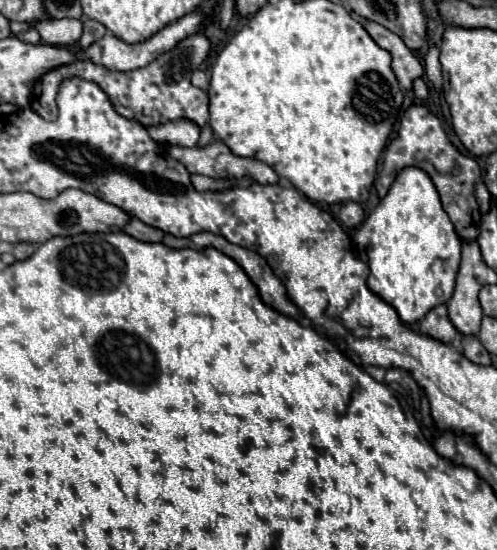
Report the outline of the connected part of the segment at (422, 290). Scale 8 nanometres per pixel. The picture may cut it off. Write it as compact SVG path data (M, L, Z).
M414 166L404 168L392 182L388 194L360 224L352 240L356 246L366 248L368 266L370 266L370 276L366 282L368 288L374 294L378 294L386 304L390 304L398 312L402 322L414 324L422 320L428 310L450 300L454 292L458 266L460 266L460 238L454 230L454 224L450 222L448 214L440 204L440 196L434 182L424 170L418 170Z

